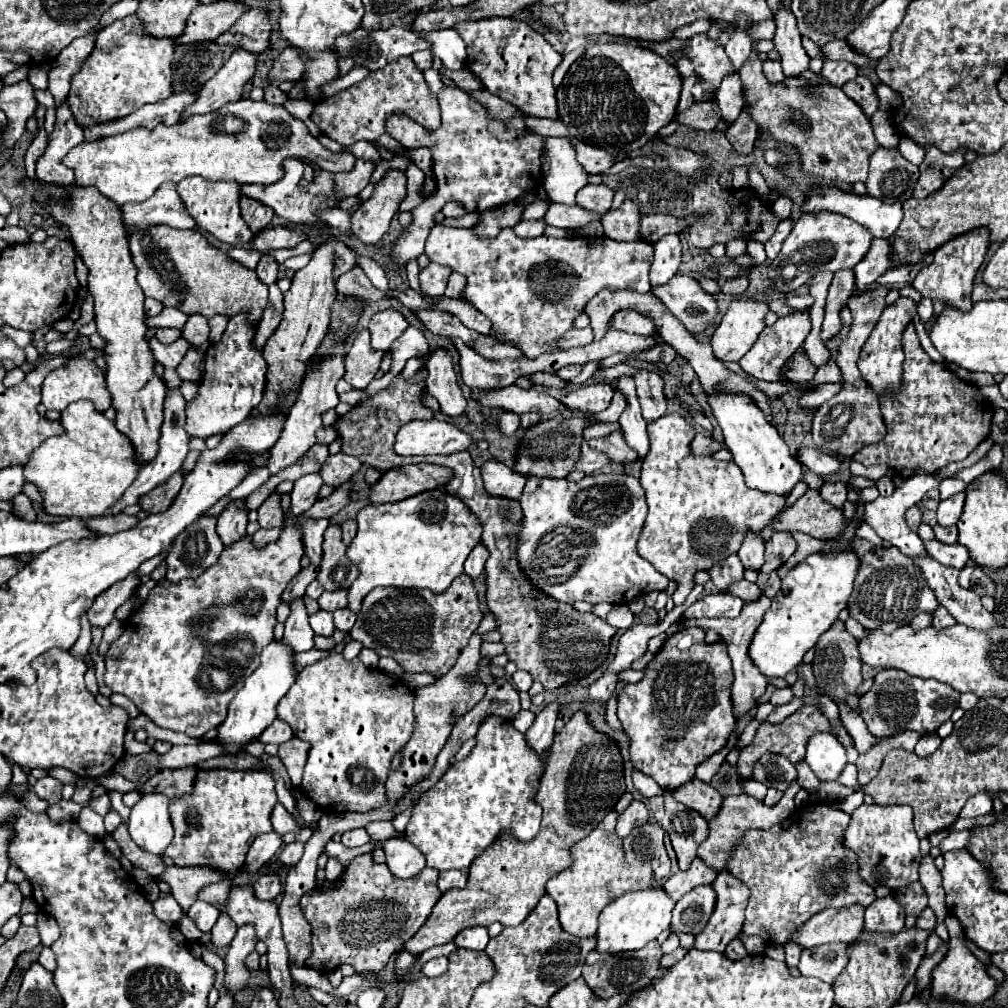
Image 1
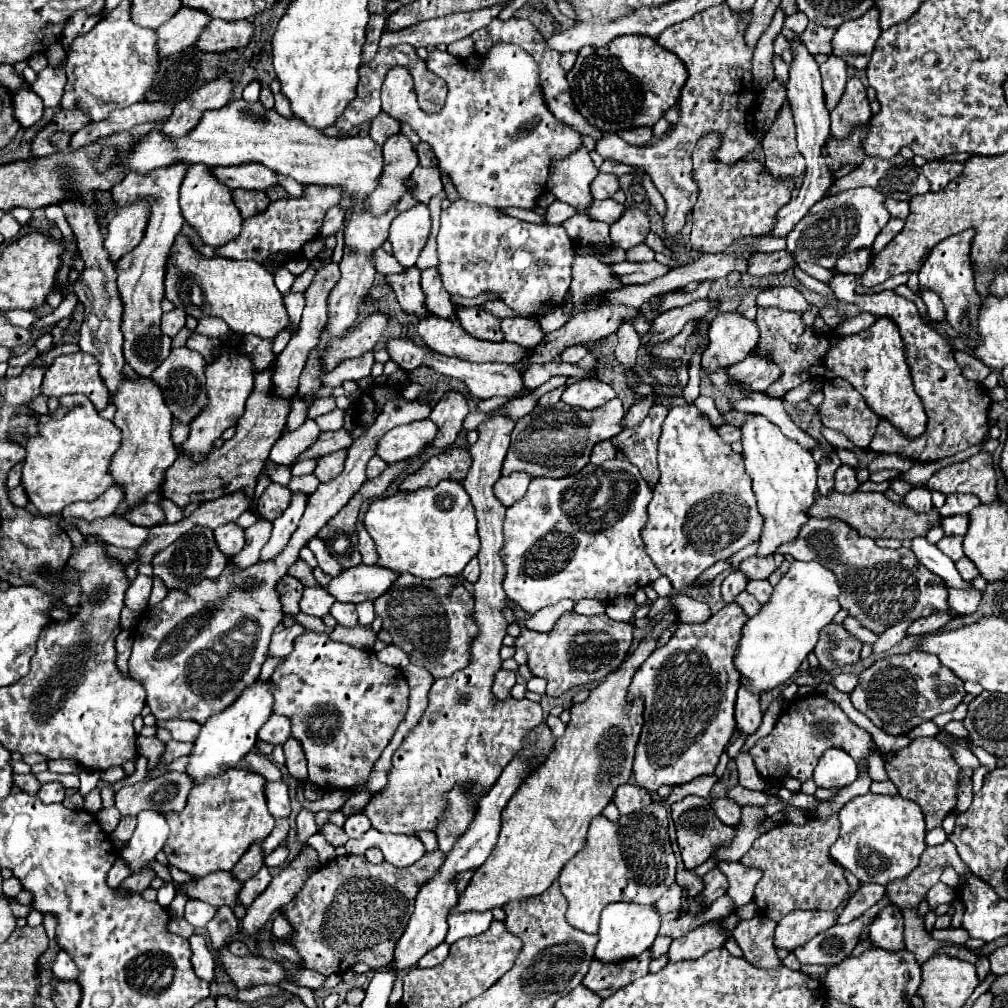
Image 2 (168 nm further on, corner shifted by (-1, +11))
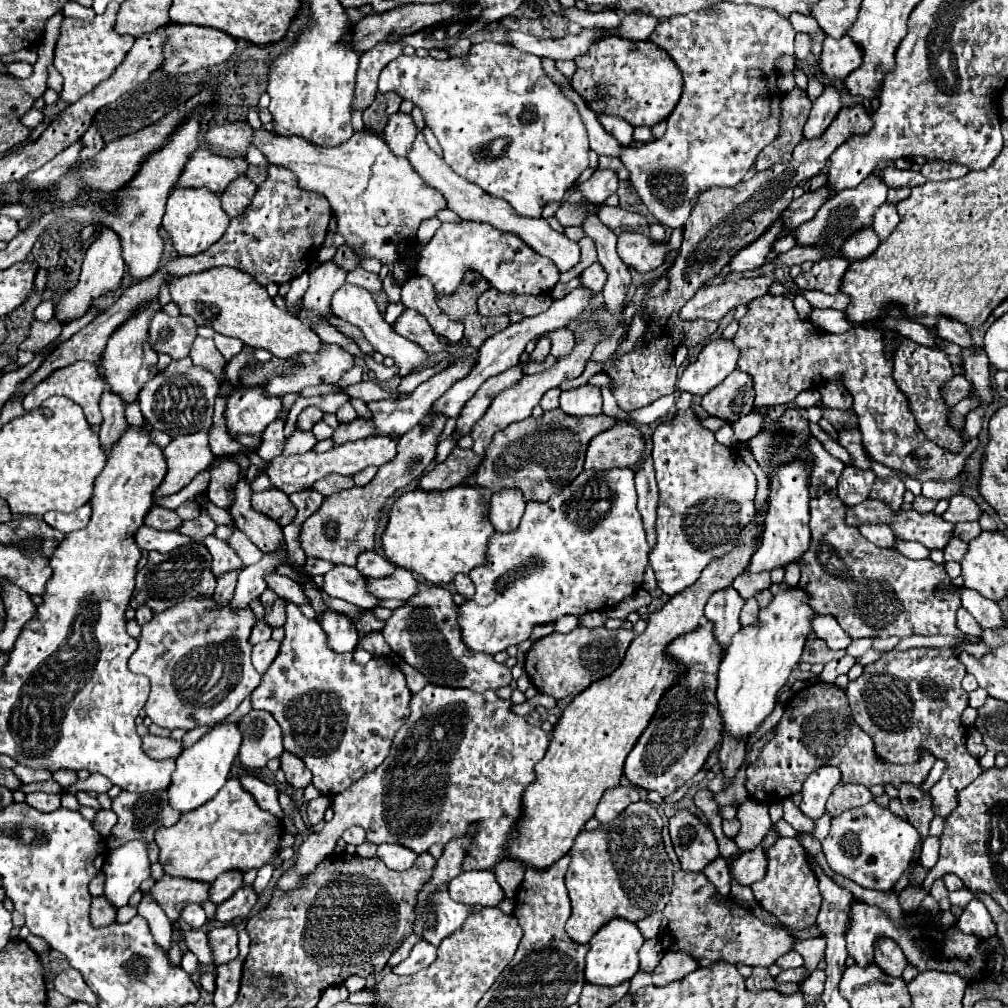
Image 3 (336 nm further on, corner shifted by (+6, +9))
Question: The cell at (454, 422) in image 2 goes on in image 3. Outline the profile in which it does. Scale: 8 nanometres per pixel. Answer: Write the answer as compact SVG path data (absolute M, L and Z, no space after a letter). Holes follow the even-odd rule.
M436 416L432 426L428 426L426 432L422 432L422 426L412 428L408 434L404 434L396 446L396 456L378 468L378 474L370 484L364 488L352 488L342 490L340 494L332 494L324 498L320 510L312 514L300 528L300 546L306 554L306 558L320 558L330 560L334 564L346 564L356 566L358 554L366 550L374 550L374 536L378 528L378 514L386 506L386 500L392 498L396 492L406 488L410 482L418 480L430 462L436 456L436 440L446 424L446 418Z

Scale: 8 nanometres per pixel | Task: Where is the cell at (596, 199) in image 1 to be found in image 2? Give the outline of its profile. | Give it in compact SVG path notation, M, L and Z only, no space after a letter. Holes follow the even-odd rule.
M597 174L597 178L591 182L591 196L597 200L611 198L619 190L619 180L615 174Z

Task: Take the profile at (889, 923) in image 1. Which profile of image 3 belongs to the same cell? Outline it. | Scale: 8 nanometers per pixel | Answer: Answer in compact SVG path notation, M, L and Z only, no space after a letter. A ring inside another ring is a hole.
M884 938L884 942L880 942L880 946L876 946L876 966L880 966L880 970L886 972L888 976L898 978L898 976L902 976L908 962L906 962L900 946L896 946L894 942L888 942Z

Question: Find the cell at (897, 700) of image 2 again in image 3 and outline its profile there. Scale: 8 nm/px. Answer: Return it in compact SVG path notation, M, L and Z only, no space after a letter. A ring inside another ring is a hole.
M908 648L890 650L880 660L868 664L864 674L846 688L854 722L872 738L874 752L890 764L914 764L920 752L928 750L944 760L946 772L932 786L932 810L946 818L956 808L958 792L978 778L984 768L966 750L966 728L960 718L968 706L968 694L962 688L966 668L954 656L952 648Z

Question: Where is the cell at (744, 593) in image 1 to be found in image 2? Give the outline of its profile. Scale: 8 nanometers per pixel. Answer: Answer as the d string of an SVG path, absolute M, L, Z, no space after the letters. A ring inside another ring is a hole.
M749 580L747 582L747 592L753 594L761 604L765 604L773 592L773 586L767 580Z

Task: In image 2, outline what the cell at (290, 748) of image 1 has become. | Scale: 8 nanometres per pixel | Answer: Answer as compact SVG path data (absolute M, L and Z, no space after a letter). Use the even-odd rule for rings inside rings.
M291 736L287 744L283 744L283 750L285 750L285 766L289 774L297 780L307 780L307 762L305 762L301 742Z

